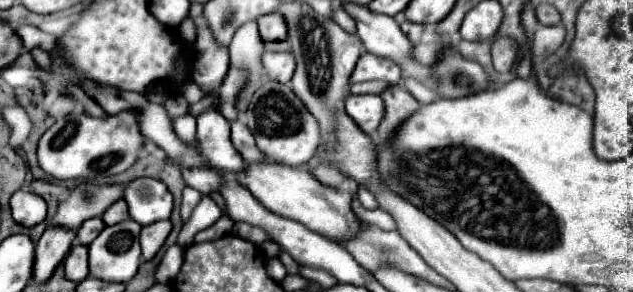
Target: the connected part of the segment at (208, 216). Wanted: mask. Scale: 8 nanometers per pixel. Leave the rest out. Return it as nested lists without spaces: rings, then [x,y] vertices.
[[[201,199],[199,205],[193,209],[193,215],[191,215],[189,223],[183,225],[183,229],[181,229],[179,237],[177,237],[177,243],[179,245],[191,245],[193,237],[199,231],[211,227],[221,215],[223,213],[221,213],[221,209],[217,207],[217,203],[213,199]]]

